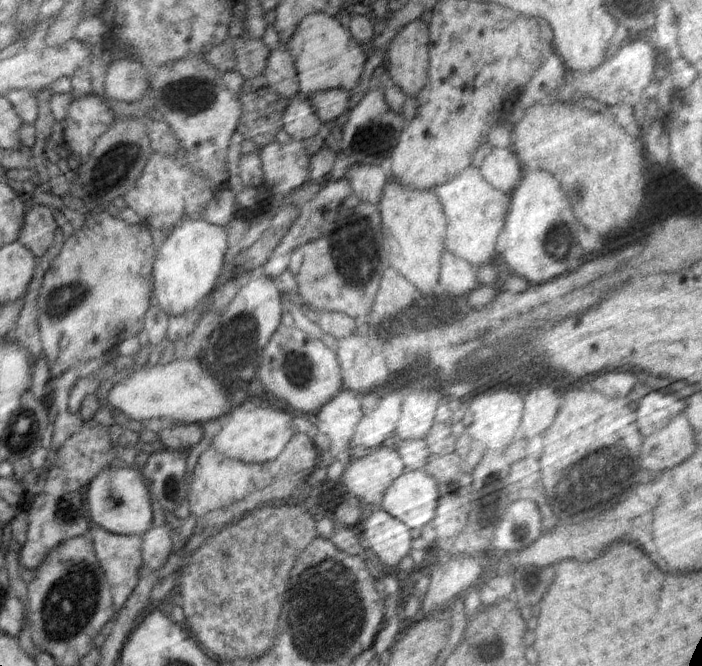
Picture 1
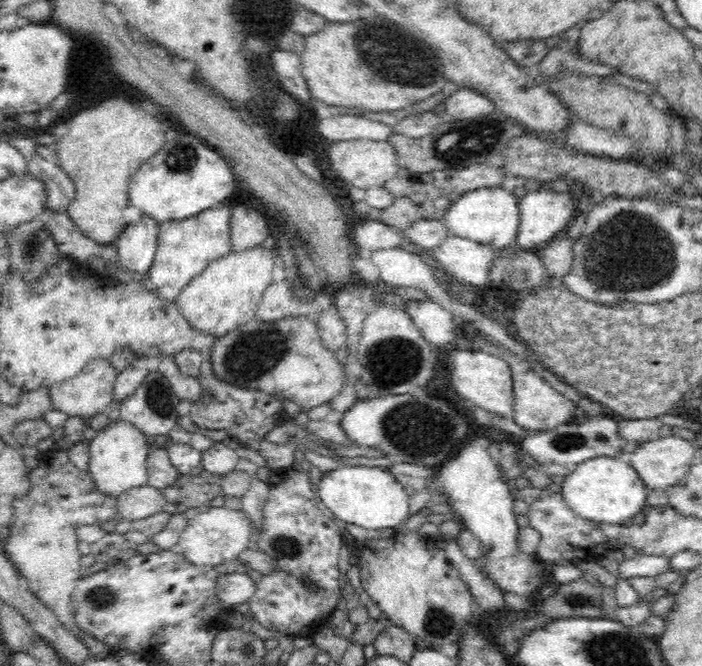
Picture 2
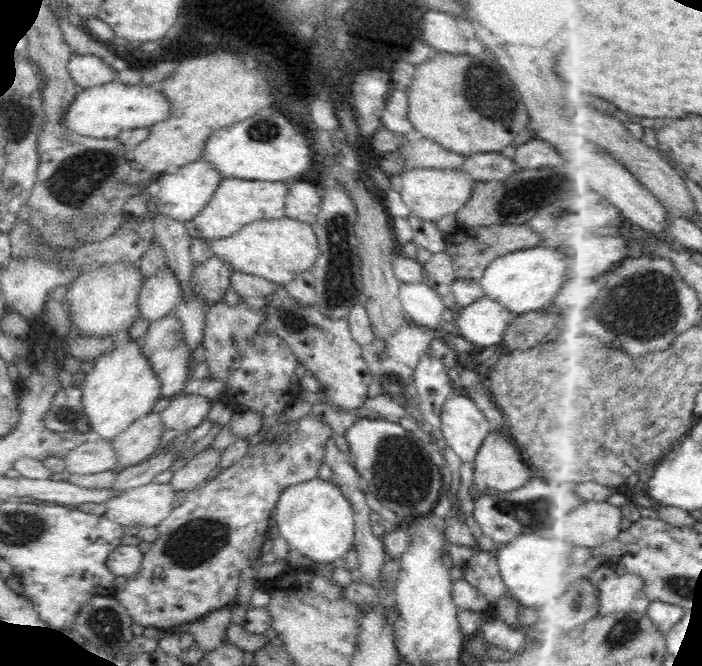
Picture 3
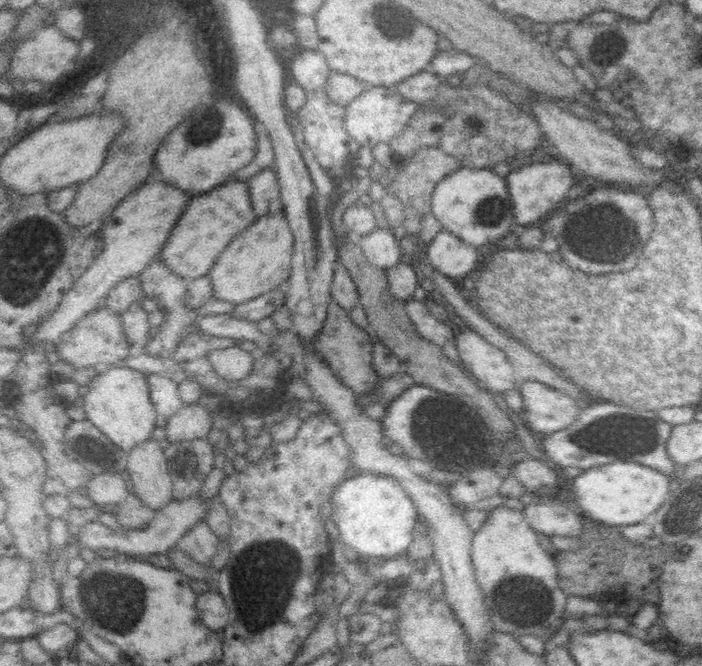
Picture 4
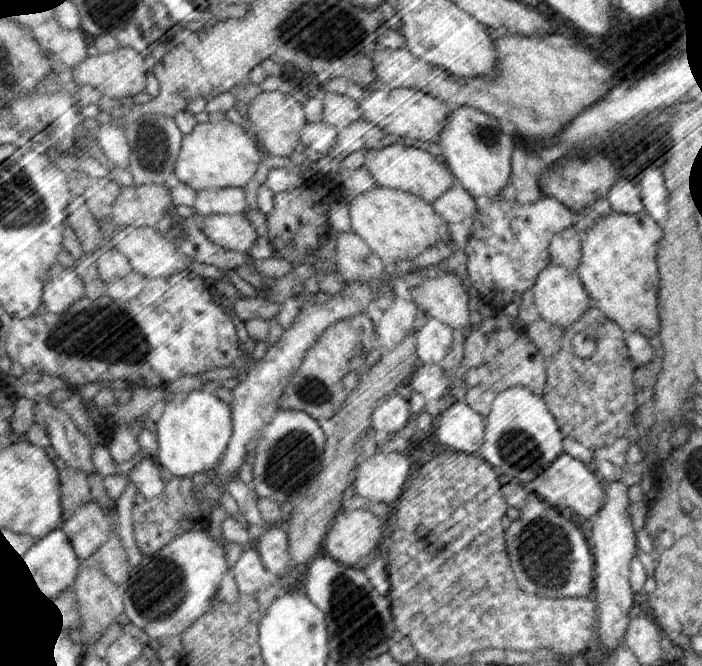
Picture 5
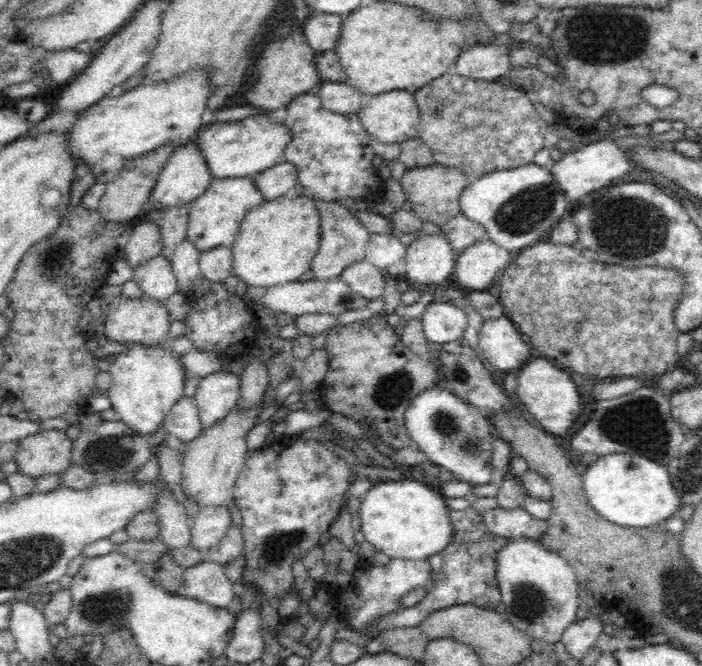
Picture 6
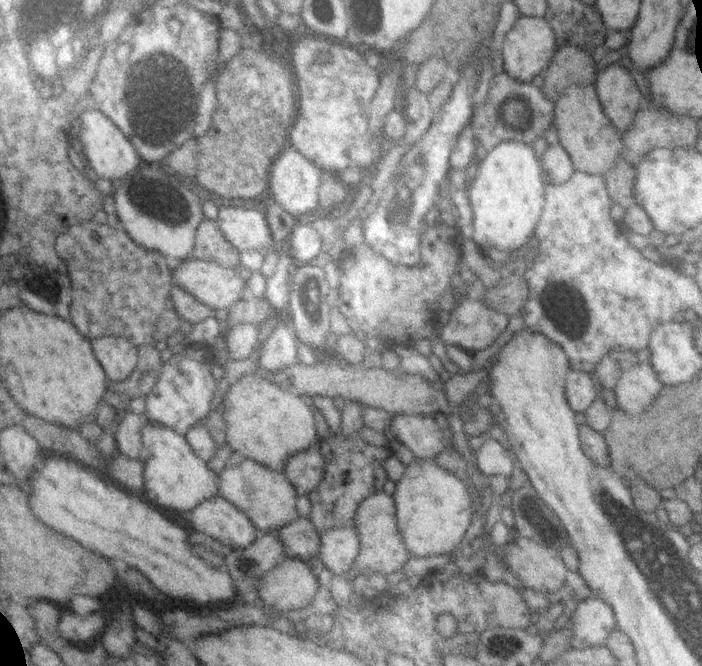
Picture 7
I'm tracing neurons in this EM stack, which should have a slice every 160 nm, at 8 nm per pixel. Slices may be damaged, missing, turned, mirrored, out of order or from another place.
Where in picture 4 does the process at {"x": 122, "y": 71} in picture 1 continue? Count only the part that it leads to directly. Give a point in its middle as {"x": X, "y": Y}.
{"x": 213, "y": 612}

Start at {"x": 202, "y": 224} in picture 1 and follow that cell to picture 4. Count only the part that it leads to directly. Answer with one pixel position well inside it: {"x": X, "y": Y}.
{"x": 376, "y": 518}

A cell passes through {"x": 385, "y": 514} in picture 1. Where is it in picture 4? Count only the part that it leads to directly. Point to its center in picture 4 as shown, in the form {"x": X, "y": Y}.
{"x": 538, "y": 187}

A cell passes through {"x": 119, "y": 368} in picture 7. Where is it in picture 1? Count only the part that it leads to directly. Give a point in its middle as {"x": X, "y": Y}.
{"x": 492, "y": 418}

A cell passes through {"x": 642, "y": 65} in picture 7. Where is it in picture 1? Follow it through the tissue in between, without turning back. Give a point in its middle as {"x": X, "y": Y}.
{"x": 6, "y": 276}

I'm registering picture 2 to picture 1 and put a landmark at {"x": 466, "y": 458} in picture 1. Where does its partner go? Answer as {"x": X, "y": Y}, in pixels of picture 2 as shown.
{"x": 414, "y": 181}

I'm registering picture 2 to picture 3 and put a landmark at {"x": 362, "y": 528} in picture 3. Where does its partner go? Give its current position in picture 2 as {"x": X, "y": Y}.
{"x": 416, "y": 493}

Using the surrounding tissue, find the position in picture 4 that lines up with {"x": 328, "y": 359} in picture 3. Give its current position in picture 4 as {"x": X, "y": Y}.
{"x": 316, "y": 356}

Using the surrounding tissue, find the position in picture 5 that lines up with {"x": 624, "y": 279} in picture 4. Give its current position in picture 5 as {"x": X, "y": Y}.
{"x": 511, "y": 578}

